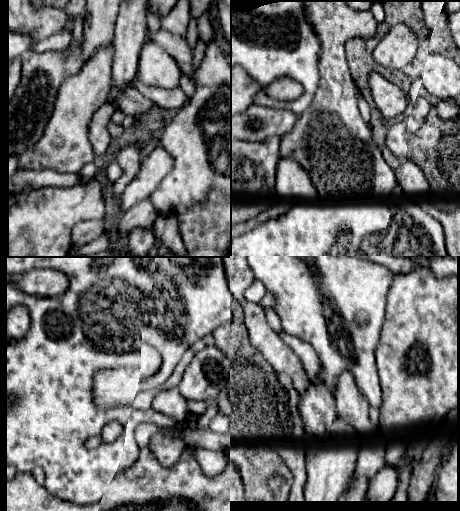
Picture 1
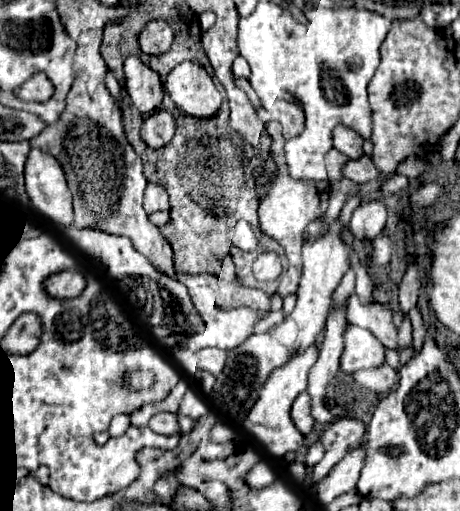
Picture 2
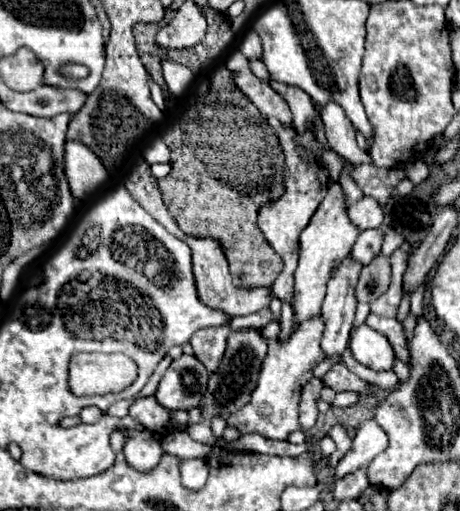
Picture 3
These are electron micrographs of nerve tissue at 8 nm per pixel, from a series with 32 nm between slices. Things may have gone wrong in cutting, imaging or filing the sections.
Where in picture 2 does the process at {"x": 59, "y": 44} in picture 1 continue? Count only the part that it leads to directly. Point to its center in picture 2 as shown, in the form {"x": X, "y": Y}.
{"x": 273, "y": 319}

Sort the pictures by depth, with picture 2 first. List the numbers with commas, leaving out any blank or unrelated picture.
2, 1, 3

